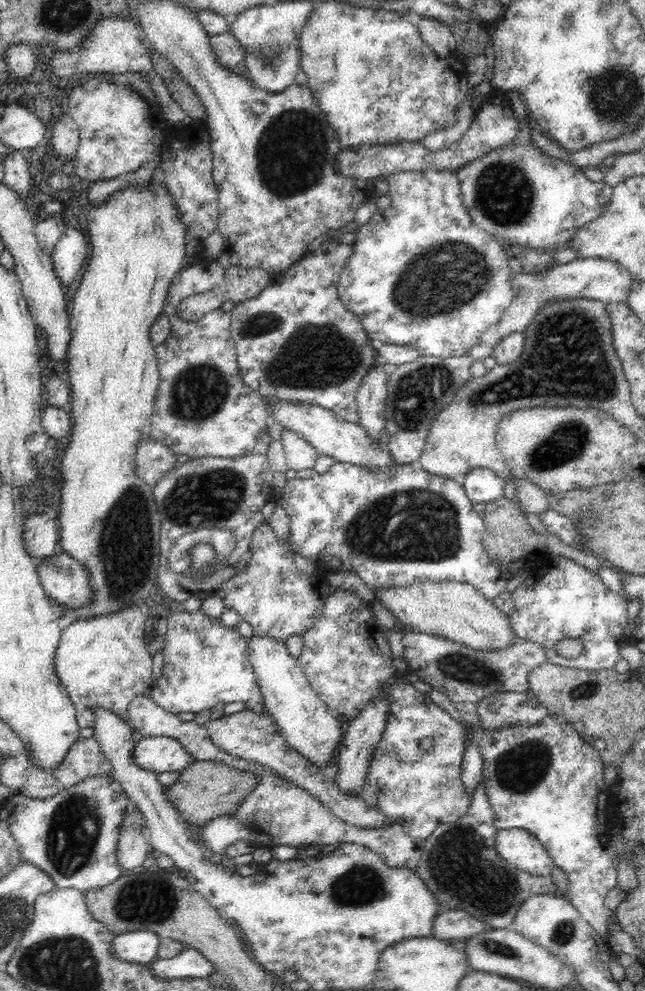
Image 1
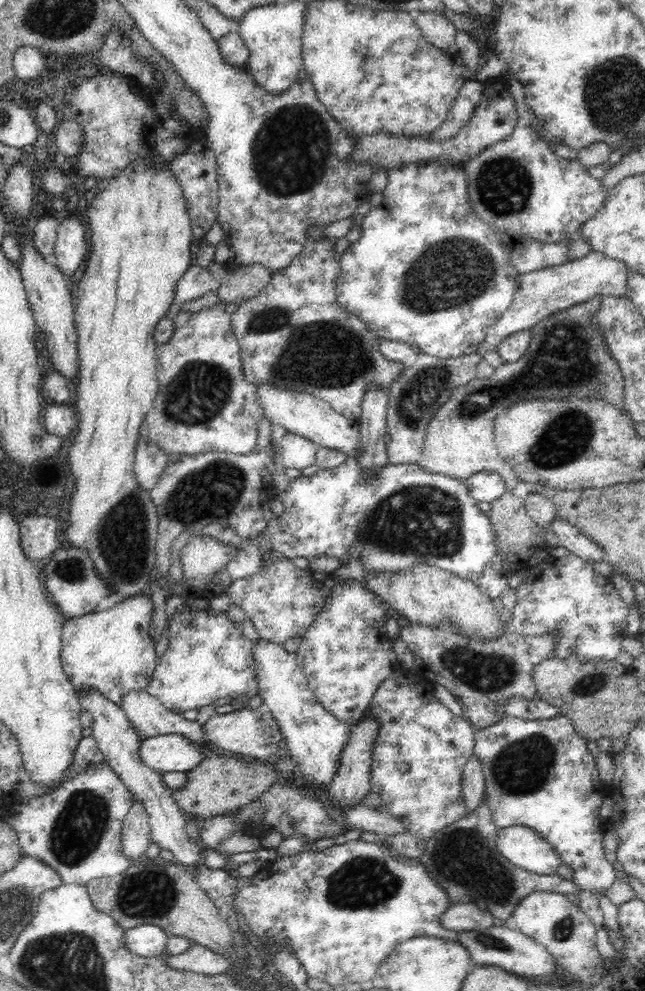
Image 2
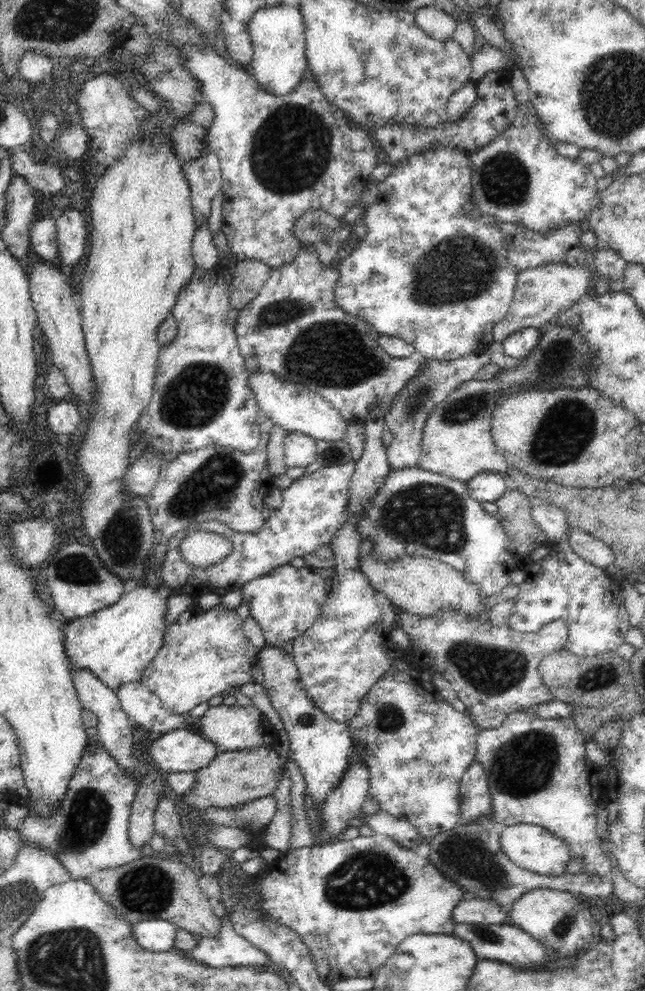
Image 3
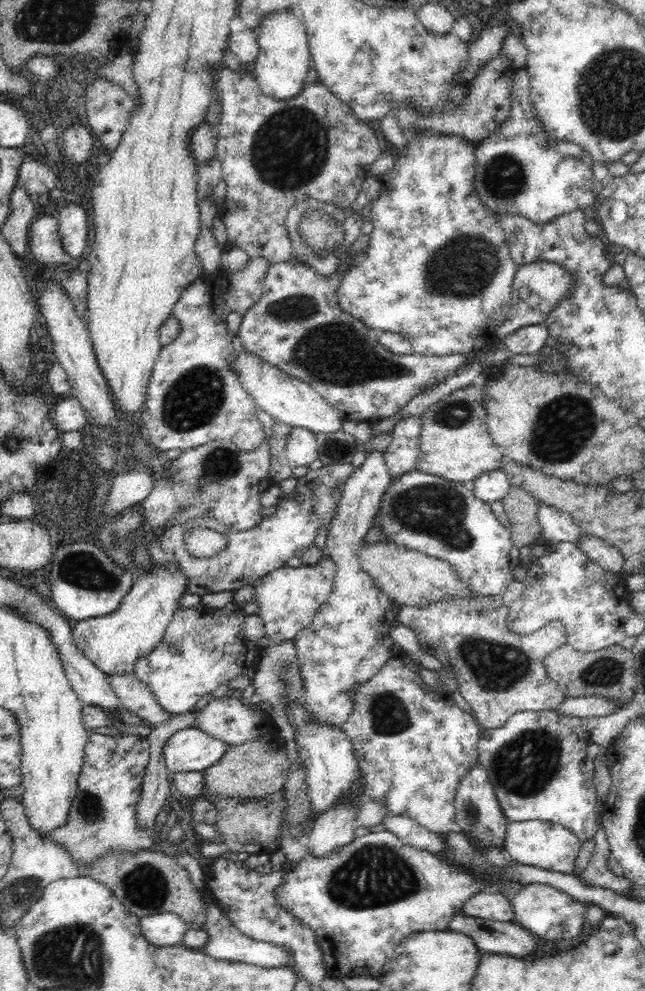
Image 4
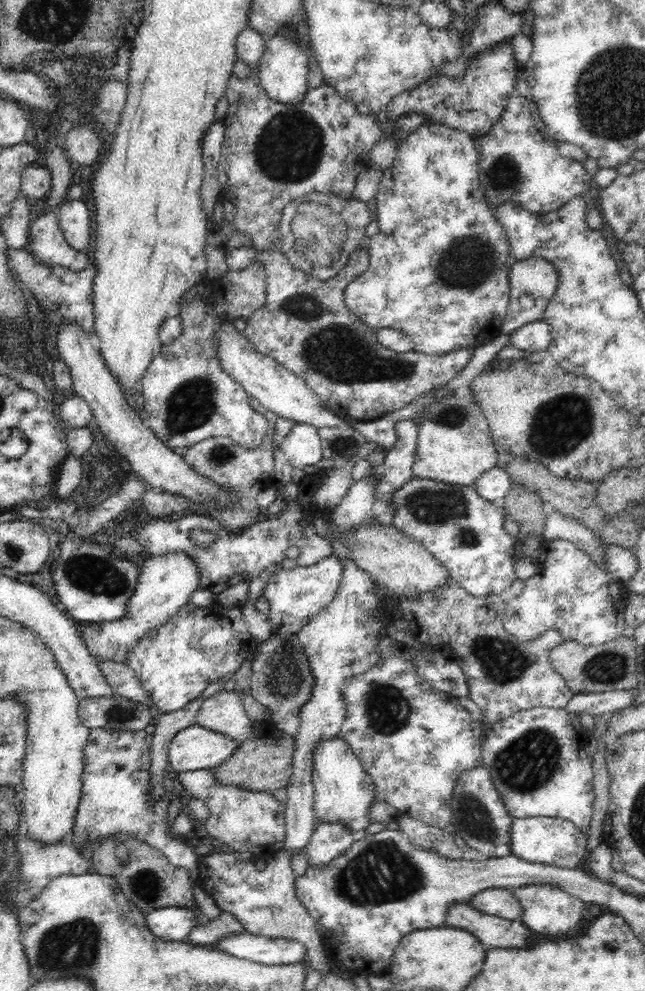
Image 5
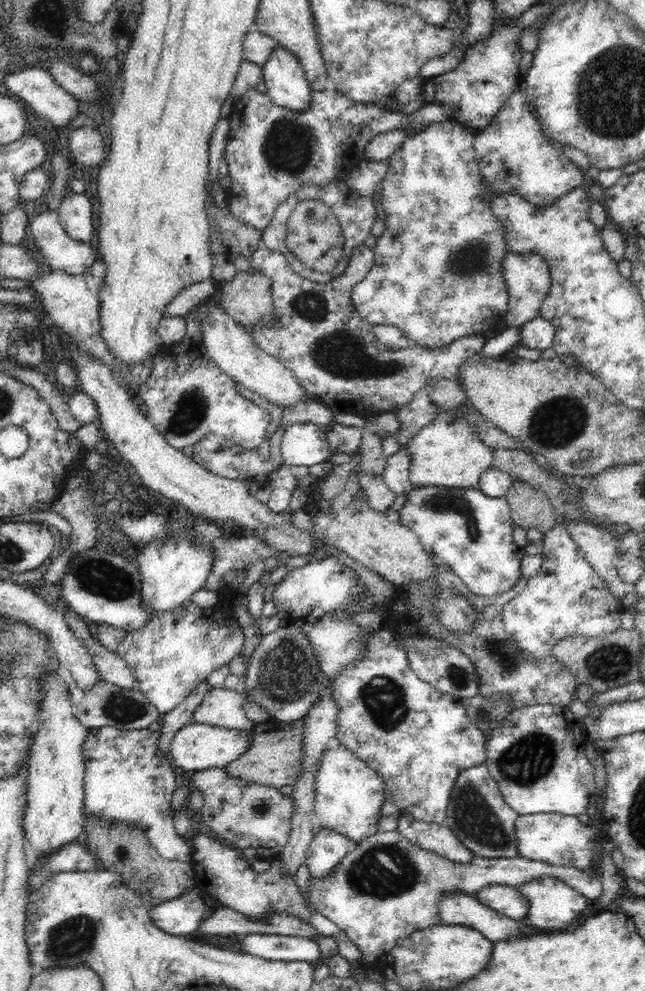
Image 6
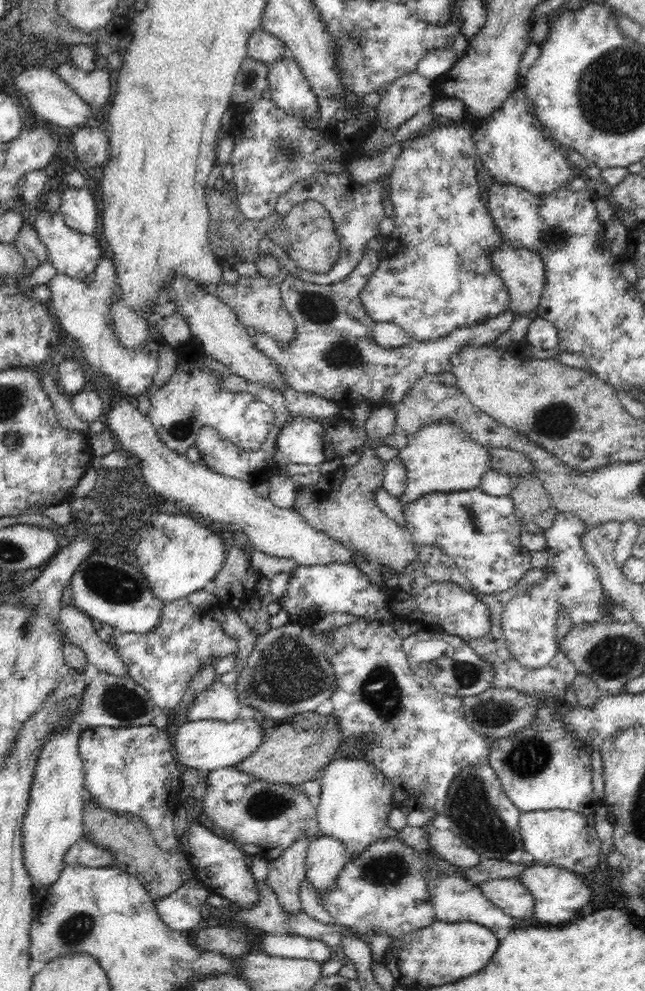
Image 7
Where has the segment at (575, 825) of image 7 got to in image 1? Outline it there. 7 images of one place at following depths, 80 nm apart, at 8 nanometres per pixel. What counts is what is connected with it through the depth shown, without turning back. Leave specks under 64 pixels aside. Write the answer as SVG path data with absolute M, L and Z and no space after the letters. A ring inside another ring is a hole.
M497 829L495 849L503 861L532 876L551 876L554 861L545 848L524 829Z

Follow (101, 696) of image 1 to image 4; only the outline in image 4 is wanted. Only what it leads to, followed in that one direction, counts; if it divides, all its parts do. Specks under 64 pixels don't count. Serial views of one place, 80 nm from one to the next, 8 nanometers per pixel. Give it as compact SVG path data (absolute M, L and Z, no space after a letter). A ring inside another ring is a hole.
M171 562L166 566L154 564L150 571L144 572L142 576L136 578L128 594L122 599L121 605L112 614L72 622L72 634L77 647L107 676L135 672L134 668L136 668L138 658L152 652L164 636L164 630L177 610L177 602L187 592L187 582L188 579L175 564L171 564Z

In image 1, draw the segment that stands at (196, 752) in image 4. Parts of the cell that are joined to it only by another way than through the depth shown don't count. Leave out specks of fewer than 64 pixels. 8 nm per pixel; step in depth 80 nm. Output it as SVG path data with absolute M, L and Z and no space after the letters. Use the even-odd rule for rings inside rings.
M138 737L132 759L140 769L154 773L180 772L194 762L176 739L167 737Z

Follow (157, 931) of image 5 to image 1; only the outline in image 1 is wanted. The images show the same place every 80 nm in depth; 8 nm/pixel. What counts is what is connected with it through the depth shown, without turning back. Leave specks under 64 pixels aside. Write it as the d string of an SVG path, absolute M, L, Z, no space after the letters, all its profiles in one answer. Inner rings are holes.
M136 930L116 935L111 954L122 962L148 964L157 958L160 936L149 930Z

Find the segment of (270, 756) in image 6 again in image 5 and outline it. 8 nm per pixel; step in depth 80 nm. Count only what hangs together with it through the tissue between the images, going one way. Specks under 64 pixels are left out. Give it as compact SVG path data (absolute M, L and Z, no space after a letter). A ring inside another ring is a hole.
M256 735L244 738L232 757L212 769L213 777L224 786L240 787L256 793L273 793L275 790L285 788L294 770L292 762L296 750L295 740L295 736L290 735L284 735L280 740L256 738Z

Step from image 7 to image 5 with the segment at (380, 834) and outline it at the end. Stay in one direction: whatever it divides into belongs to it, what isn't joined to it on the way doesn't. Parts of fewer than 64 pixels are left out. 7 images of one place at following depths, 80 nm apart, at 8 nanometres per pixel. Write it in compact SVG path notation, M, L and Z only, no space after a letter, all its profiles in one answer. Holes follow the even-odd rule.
M344 739L322 740L312 754L314 772L314 812L318 821L336 822L346 825L355 837L362 837L365 828L372 823L368 819L368 809L376 802L376 787L369 774L364 771L357 755L352 753Z

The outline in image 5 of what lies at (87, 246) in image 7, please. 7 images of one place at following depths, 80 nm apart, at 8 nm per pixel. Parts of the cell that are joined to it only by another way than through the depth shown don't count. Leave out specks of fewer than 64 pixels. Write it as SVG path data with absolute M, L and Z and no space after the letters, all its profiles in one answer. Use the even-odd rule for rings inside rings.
M43 210L34 215L29 226L26 250L44 265L64 267L73 272L81 272L89 263L84 251L78 252L66 243L57 210Z

